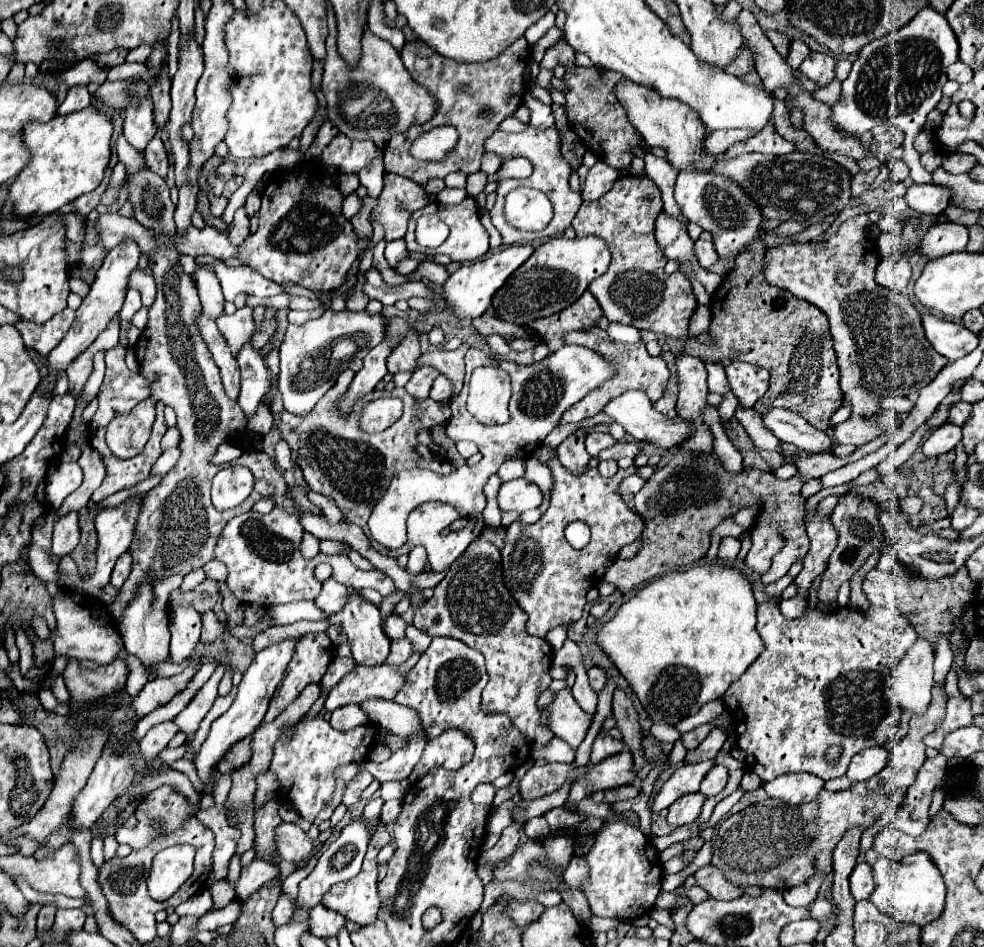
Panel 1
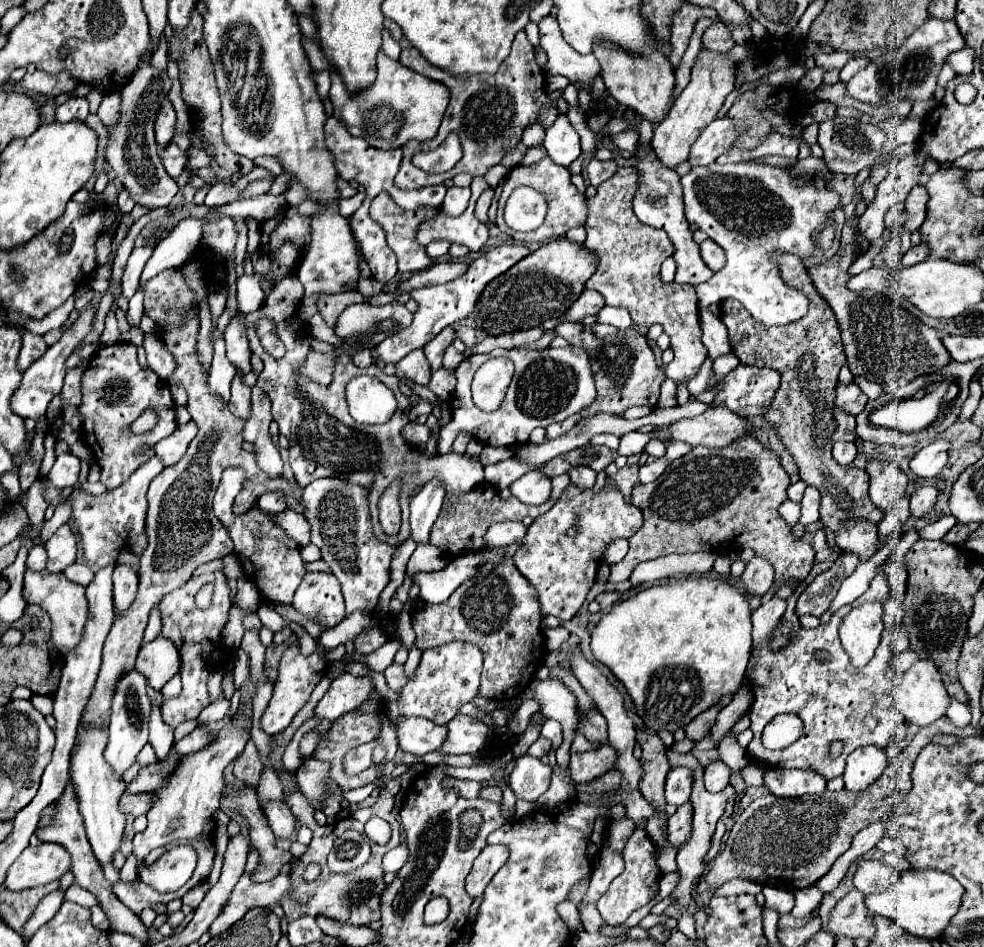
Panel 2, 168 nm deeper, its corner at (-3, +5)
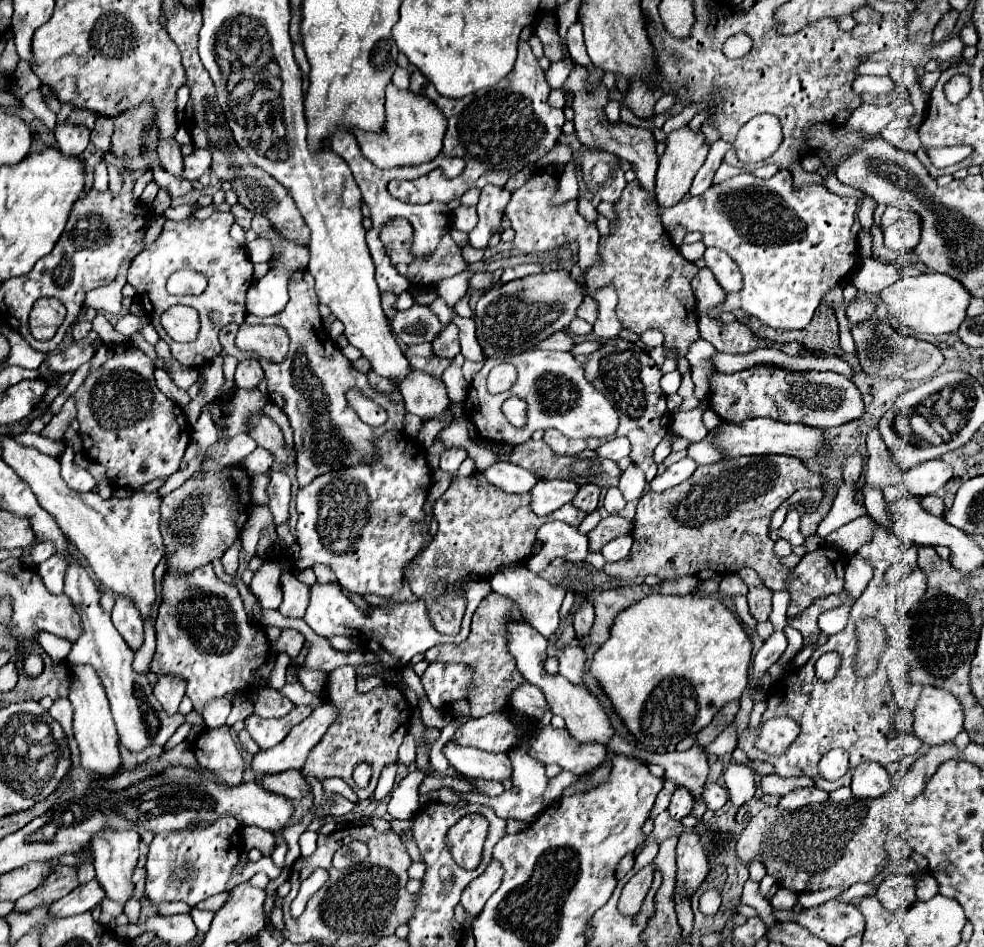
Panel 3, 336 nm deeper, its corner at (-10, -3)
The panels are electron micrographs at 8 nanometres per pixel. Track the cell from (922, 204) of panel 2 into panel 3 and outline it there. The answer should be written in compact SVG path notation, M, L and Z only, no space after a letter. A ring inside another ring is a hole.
M907 211L897 223L883 229L883 233L885 233L885 247L887 249L901 251L901 253L913 251L919 243L919 237L921 237L917 213Z

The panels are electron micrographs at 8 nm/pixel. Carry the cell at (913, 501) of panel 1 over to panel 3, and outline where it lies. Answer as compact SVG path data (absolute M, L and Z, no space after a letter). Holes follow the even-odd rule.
M927 495L927 497L923 497L923 499L921 499L921 507L923 507L925 511L929 511L931 515L943 515L943 511L945 511L945 503L943 503L943 499L937 497L937 495Z

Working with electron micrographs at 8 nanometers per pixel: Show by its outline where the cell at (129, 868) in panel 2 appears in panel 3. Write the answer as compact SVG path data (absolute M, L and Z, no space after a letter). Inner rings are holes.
M163 903L163 905L157 905L157 913L163 913L163 915L175 915L175 913L191 913L191 905L187 903Z

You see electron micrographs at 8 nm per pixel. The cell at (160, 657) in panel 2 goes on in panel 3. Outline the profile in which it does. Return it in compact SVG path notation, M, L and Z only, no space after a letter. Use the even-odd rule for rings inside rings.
M159 677L159 683L153 689L153 695L163 705L167 715L175 715L177 707L183 699L183 681L179 677Z

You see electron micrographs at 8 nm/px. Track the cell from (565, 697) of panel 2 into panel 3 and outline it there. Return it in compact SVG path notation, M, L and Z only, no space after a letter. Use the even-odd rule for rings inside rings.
M523 683L517 689L513 689L509 693L509 705L533 719L541 719L543 713L549 709L547 699L543 697L541 689L531 683Z

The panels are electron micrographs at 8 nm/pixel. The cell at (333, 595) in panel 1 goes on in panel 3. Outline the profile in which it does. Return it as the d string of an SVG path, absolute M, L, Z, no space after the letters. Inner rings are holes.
M475 581L475 585L461 585L459 593L467 595L467 611L463 617L463 625L461 625L461 633L457 637L447 637L435 631L435 627L431 625L431 621L427 621L427 605L423 605L423 601L415 601L415 603L397 603L397 601L389 601L385 607L372 606L368 613L363 613L359 607L353 605L353 601L339 589L337 583L315 583L311 587L311 603L309 609L305 613L305 623L321 637L331 637L331 635L365 635L359 637L361 641L373 645L379 653L375 653L387 667L395 667L395 671L403 669L409 665L409 661L417 655L417 653L425 653L427 649L431 649L433 645L441 645L441 643L461 643L467 639L469 635L469 625L471 625L471 617L477 609L477 605L481 603L481 599L485 599L491 593L491 585L489 581Z

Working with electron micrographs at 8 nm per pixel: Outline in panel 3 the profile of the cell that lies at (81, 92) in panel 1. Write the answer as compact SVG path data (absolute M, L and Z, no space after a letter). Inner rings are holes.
M63 123L55 127L55 137L57 137L57 145L59 151L67 157L77 157L85 151L85 147L89 145L89 129L81 129L79 125L71 125L71 123Z

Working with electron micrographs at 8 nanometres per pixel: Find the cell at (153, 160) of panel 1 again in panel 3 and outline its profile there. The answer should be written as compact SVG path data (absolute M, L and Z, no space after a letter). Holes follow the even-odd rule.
M193 147L191 155L185 157L183 177L189 179L189 181L195 181L195 179L199 179L203 173L209 173L209 167L211 167L211 153L207 153L207 149Z

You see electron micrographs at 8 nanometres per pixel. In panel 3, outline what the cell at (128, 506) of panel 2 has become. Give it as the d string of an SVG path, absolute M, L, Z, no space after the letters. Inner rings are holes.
M11 435L1 439L3 461L33 489L39 505L47 509L65 537L77 547L77 551L87 559L91 569L97 573L99 581L117 595L127 597L147 621L151 607L157 599L153 569L165 555L163 537L159 531L159 505L161 497L157 493L133 493L129 499L107 499L103 501L95 491L75 493L65 485L59 475L59 461L33 447L23 447L13 441Z

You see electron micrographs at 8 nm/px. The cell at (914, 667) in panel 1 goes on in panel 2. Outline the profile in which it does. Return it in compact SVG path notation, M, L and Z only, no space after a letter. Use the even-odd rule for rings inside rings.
M918 659L906 673L904 673L904 679L898 687L894 687L894 705L896 709L904 715L904 719L908 723L914 723L918 727L924 727L924 725L930 725L934 723L936 719L940 719L944 713L946 713L946 707L948 707L948 693L944 689L944 683L942 683L942 675L940 671L936 669L936 665L928 659Z

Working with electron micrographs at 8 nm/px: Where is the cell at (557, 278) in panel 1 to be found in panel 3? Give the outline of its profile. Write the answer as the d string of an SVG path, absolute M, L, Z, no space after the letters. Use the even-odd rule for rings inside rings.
M563 269L525 277L523 281L511 281L501 285L499 289L483 293L475 307L477 341L483 349L483 355L489 359L497 359L499 353L517 355L533 349L549 335L567 329L569 323L575 319L575 311L581 301L583 293L579 283L573 281Z

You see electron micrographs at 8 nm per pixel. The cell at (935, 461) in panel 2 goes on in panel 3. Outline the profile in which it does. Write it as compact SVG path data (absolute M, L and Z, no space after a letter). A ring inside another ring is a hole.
M935 459L917 465L909 473L905 473L903 485L907 487L907 493L911 493L913 497L925 497L941 489L951 477L953 477L951 465L941 459Z

